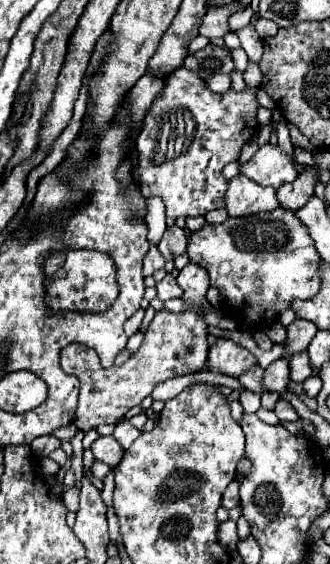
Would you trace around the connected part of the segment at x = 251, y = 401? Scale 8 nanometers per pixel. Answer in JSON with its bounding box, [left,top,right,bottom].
[239,391,261,414]

